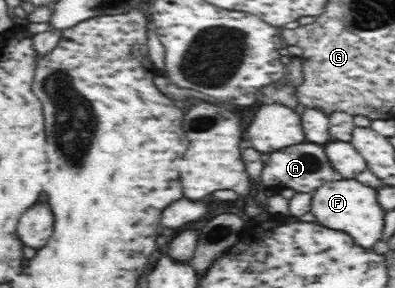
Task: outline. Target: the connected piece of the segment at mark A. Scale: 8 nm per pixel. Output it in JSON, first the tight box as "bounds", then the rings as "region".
{"bounds":[261,141,340,193],"region":[[[305,141],[287,148],[278,149],[271,155],[273,157],[269,157],[265,161],[263,171],[261,171],[263,185],[279,187],[279,189],[291,189],[291,191],[295,192],[307,191],[307,193],[311,193],[311,191],[315,191],[317,187],[321,187],[327,181],[340,179],[340,173],[332,165],[325,152],[324,144]]]}

